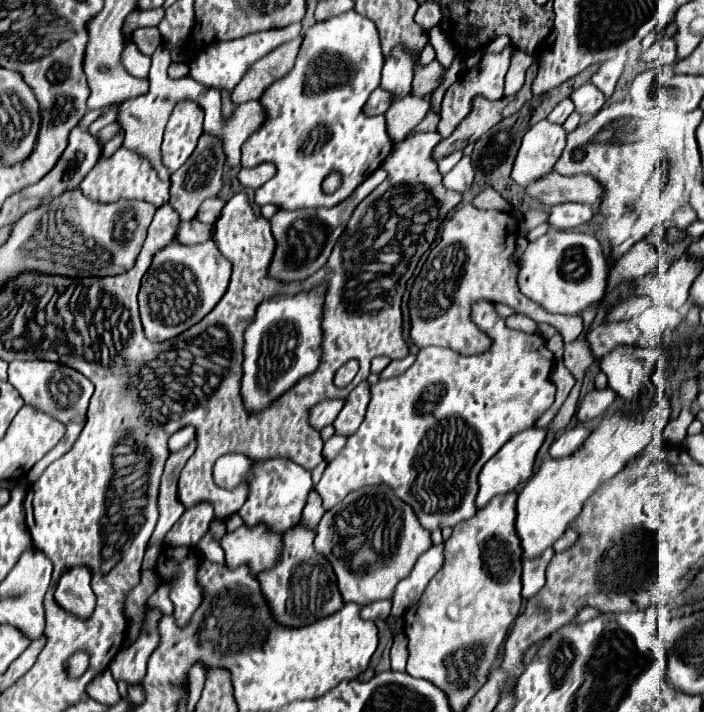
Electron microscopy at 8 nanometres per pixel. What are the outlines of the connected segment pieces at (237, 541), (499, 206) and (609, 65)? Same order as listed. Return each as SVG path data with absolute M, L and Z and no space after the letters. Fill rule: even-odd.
M255 524L255 526L239 526L235 532L227 532L225 538L221 540L221 546L225 550L225 560L227 560L227 568L239 568L241 564L249 566L251 574L257 576L263 570L271 570L275 568L275 564L281 558L283 552L283 534L269 530L265 524Z
M493 188L483 190L477 198L473 198L473 206L477 206L479 210L499 210L499 212L507 212L507 214L511 212L509 202L505 202L501 198L501 194L497 194ZM483 194L487 194L487 196L483 196Z
M611 58L611 60L607 60L607 62L603 62L603 64L599 66L599 70L593 74L591 82L593 82L607 98L611 98L613 88L615 88L615 84L617 84L621 72L623 72L623 66L625 66L625 58Z

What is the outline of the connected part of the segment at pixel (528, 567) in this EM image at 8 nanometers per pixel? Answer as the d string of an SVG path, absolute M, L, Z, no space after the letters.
M547 548L539 558L523 562L523 574L521 574L523 590L521 590L521 598L529 600L545 586L545 570L547 570L551 558L553 558L553 548Z

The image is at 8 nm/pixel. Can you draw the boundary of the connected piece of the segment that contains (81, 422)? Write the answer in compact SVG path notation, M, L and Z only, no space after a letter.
M27 360L27 366L9 366L9 382L17 388L17 392L25 400L25 404L29 404L65 424L65 436L59 440L59 444L47 456L43 456L33 466L33 470L29 470L27 480L29 480L29 484L33 484L51 462L61 458L75 444L77 436L81 434L81 430L85 426L85 412L87 412L89 398L93 394L93 384L81 372L77 372L69 366L63 366L59 362L47 362L47 360Z

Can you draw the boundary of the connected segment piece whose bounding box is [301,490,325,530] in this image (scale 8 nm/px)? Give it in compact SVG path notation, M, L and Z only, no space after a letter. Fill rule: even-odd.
M311 490L309 492L309 498L307 498L307 504L305 504L305 508L303 508L303 516L301 516L301 522L307 526L307 528L313 528L315 530L315 526L317 526L317 522L321 520L321 514L323 514L325 510L323 510L323 506L321 506L321 496L315 492L315 490Z

